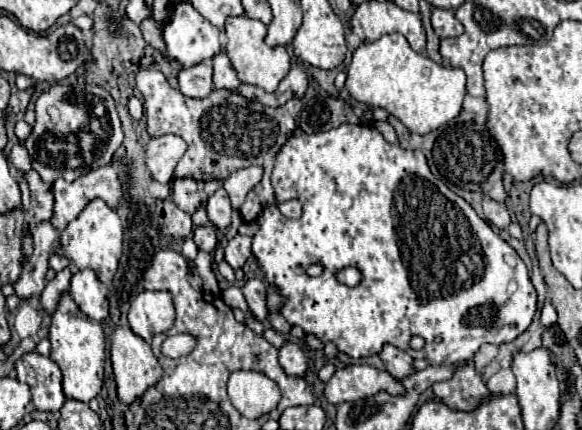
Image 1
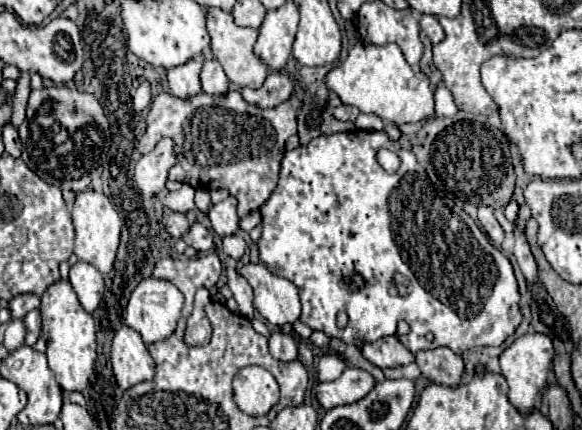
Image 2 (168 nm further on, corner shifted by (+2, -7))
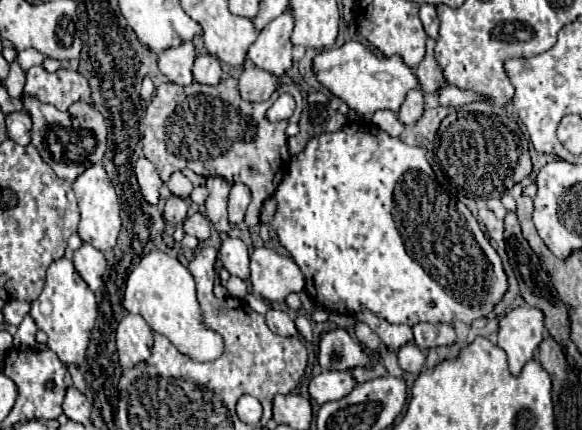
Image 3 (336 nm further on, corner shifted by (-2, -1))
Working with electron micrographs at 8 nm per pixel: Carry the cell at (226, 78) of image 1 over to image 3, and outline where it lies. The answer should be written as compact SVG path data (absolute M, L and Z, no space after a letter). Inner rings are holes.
M211 54L197 56L195 68L193 68L193 78L199 84L215 86L221 82L221 76L223 76L223 70L221 70L221 62L217 56L211 56Z

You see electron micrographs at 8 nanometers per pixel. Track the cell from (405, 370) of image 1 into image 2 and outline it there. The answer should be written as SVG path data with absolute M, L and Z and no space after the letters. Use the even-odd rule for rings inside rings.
M397 336L379 338L379 342L367 342L367 346L361 346L361 352L379 368L395 368L415 360L415 356L399 342Z

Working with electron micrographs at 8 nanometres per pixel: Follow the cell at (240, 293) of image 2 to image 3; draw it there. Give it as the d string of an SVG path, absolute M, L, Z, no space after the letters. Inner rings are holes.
M227 238L219 248L219 260L231 276L249 280L249 254L247 246L239 238Z

